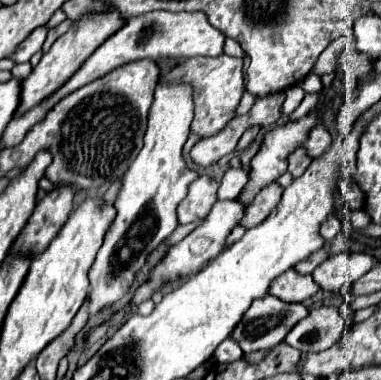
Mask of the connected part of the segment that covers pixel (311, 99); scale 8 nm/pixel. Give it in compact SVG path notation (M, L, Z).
M322 90L318 93L306 94L300 106L289 116L289 120L297 120L307 114L309 109L313 108L313 105L316 105L319 97L322 94Z

